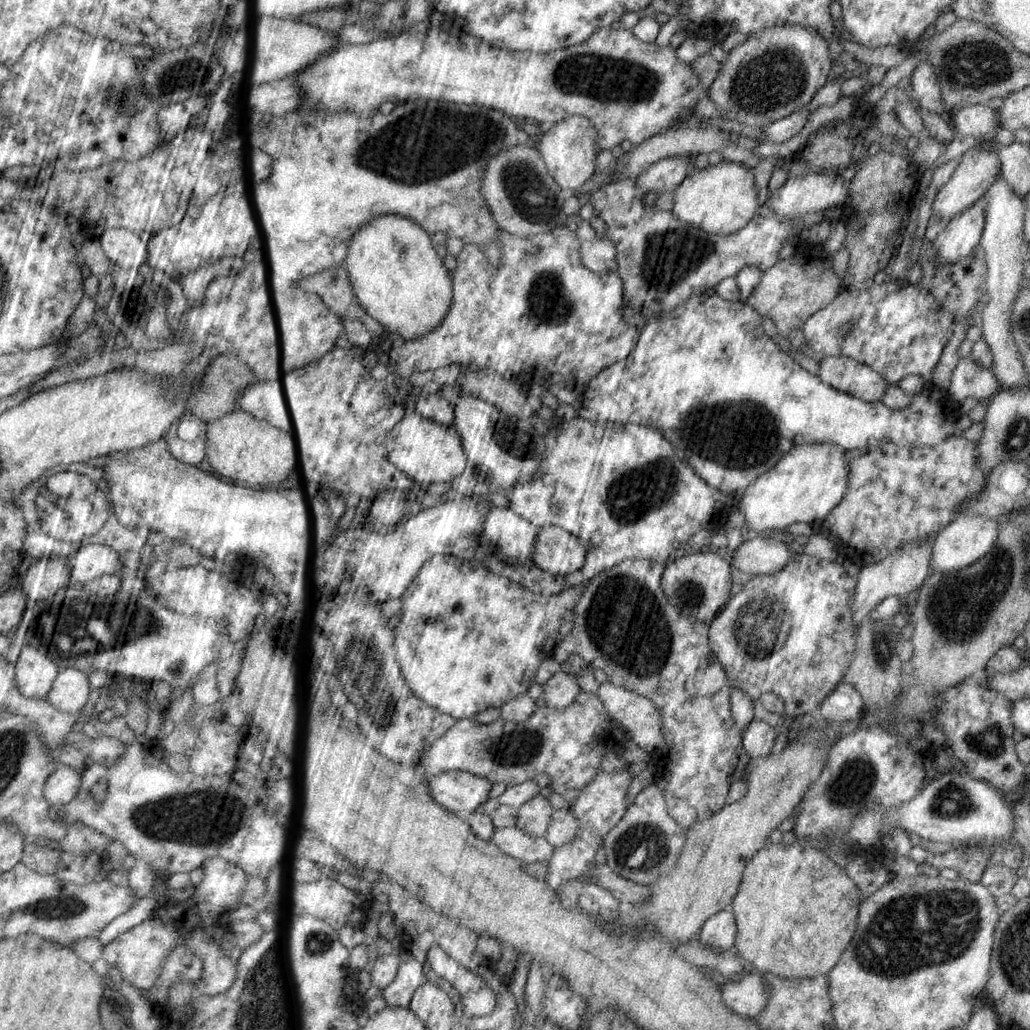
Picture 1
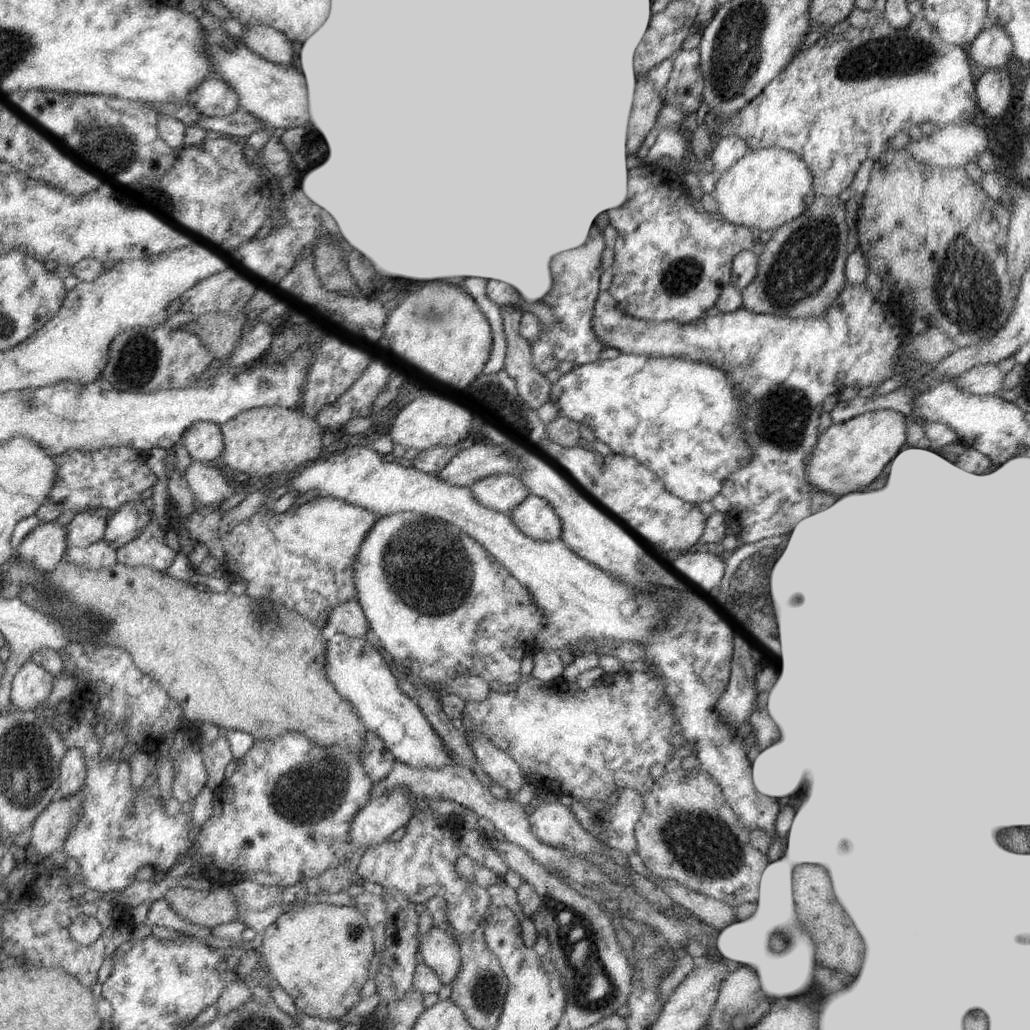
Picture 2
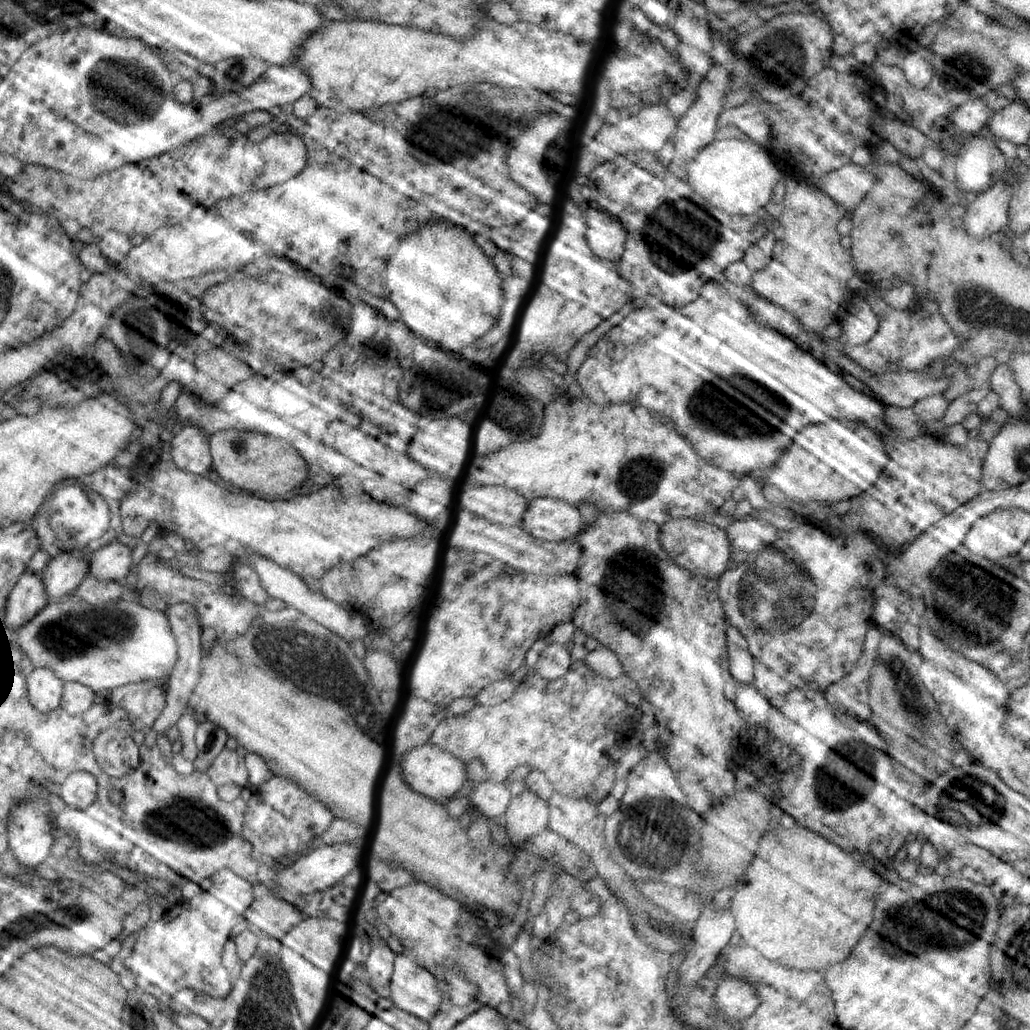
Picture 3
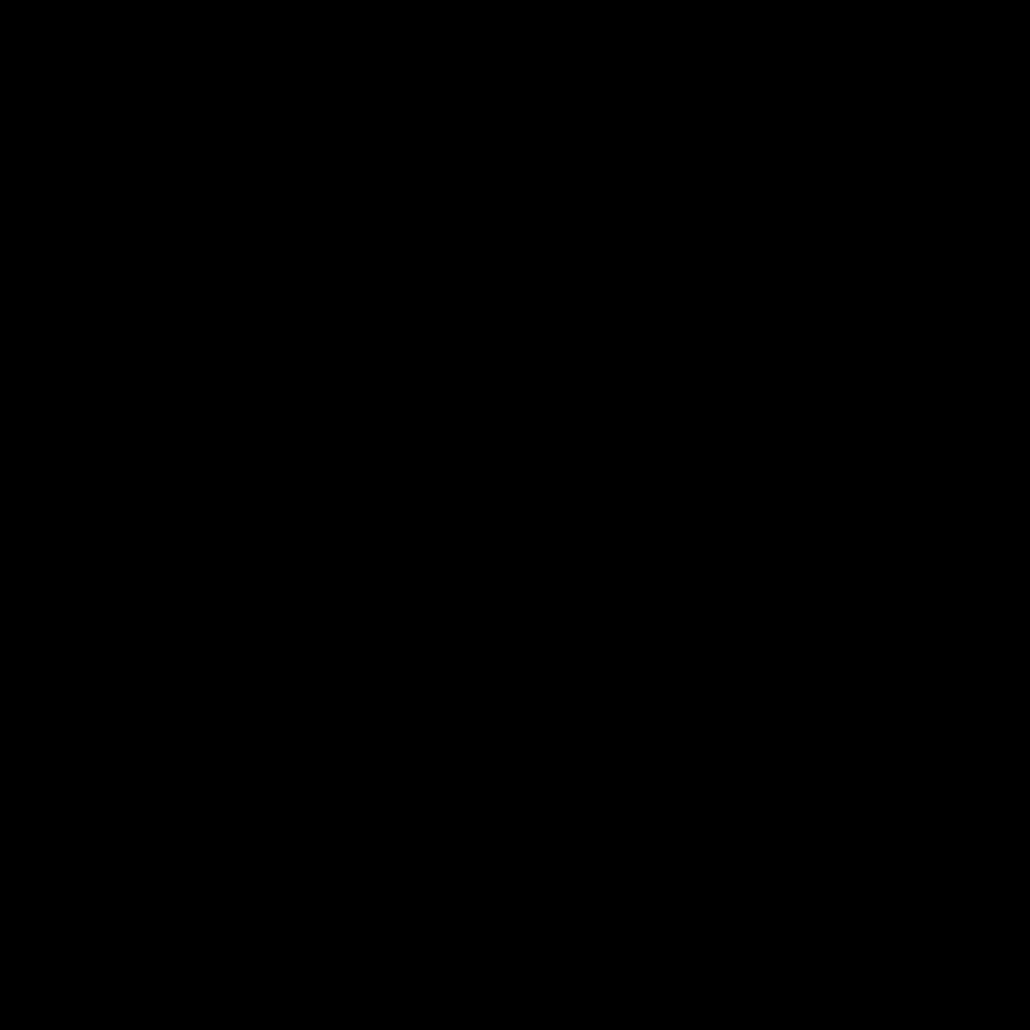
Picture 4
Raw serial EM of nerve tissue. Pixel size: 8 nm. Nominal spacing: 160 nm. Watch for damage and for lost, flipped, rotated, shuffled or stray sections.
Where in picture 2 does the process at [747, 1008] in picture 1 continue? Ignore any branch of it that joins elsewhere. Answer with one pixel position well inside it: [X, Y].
[746, 994]

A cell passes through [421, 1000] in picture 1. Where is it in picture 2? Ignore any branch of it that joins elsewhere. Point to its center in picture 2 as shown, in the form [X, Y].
[438, 949]

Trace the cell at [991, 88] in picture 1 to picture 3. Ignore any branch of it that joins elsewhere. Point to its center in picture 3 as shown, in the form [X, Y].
[965, 65]

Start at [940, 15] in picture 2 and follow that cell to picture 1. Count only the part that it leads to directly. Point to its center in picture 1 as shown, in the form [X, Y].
[925, 84]

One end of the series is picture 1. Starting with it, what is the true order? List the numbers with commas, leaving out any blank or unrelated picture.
1, 3, 2

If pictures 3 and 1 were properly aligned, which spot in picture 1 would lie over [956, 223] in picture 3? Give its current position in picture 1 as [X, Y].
[958, 218]

